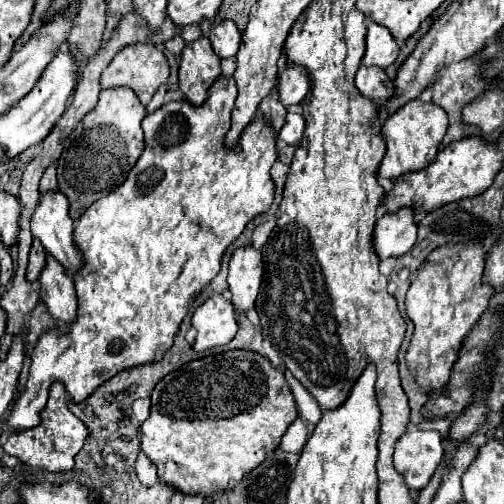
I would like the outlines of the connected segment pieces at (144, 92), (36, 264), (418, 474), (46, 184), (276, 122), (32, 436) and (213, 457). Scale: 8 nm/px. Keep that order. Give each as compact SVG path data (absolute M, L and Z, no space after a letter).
M133 44L133 46L125 46L105 68L105 72L101 74L101 88L127 86L137 94L141 104L149 104L155 90L161 84L165 84L167 78L169 78L169 64L167 64L165 54L157 50L153 44Z
M33 240L31 244L31 252L29 252L29 266L27 266L27 272L25 272L25 278L29 282L35 282L41 268L45 264L45 248L41 246L39 240Z
M415 430L401 436L395 446L393 464L407 488L419 492L427 486L437 466L443 462L443 438L435 430Z
M53 162L41 178L41 190L53 190L57 186L57 172L55 170L57 170L57 164Z
M273 88L273 92L261 102L261 114L263 114L263 118L269 122L269 126L273 128L273 132L275 132L275 136L277 136L277 132L281 130L281 124L285 122L287 110L285 110L285 106L277 100L277 90L275 90L275 88Z
M53 382L49 390L49 402L43 410L43 420L39 426L25 430L25 432L15 432L7 438L3 450L9 456L19 458L27 466L43 468L49 472L67 472L73 468L73 458L75 454L83 448L83 442L87 438L87 426L69 412L67 408L67 390L63 388L61 382Z
M223 350L191 360L157 382L151 394L151 414L141 424L141 450L157 466L163 484L183 494L209 496L225 490L229 480L239 482L249 470L257 468L265 456L279 446L281 436L297 416L293 392L281 368L253 350Z

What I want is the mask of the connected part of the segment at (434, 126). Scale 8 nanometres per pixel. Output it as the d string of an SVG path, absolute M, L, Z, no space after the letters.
M413 100L401 106L383 124L383 140L387 144L387 152L379 164L377 176L395 180L405 172L427 168L437 156L445 130L447 130L447 114L441 106L431 104L431 102L425 104L421 100Z

